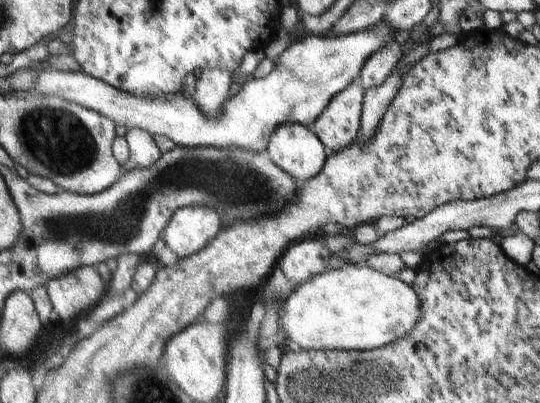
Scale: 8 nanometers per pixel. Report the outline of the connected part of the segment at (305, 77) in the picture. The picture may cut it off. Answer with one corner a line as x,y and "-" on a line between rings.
383,21
378,26
344,36
304,33
293,39
291,46
280,54
274,69
266,78
259,80
253,77
241,81
238,94
224,102
220,118
206,118
198,110
193,98
184,96
187,91
170,94
166,98
142,98
120,92
114,86
82,71
63,72
52,68
31,70
36,76
36,88
30,92
40,96
58,96
66,102
74,102
102,114
114,125
125,126
127,130
140,128
152,137
166,136
176,147
208,146
263,152
278,126
288,122
309,126
316,122
320,114
328,108
328,102
348,88
350,82
359,79
364,62
394,41
395,33
398,33
398,30

